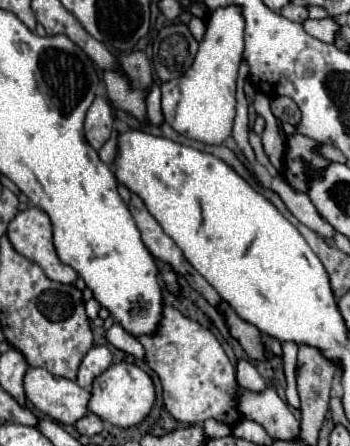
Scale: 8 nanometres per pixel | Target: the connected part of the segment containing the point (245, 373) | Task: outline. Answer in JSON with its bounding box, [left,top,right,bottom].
[236,359,266,393]

